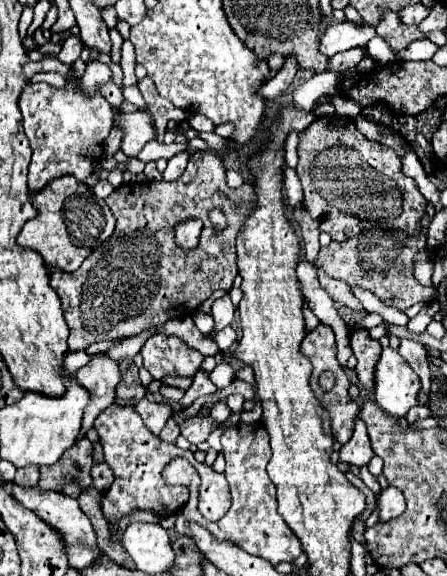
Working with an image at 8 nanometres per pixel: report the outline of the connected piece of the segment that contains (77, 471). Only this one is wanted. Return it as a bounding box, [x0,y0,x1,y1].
[39,439,93,493]

